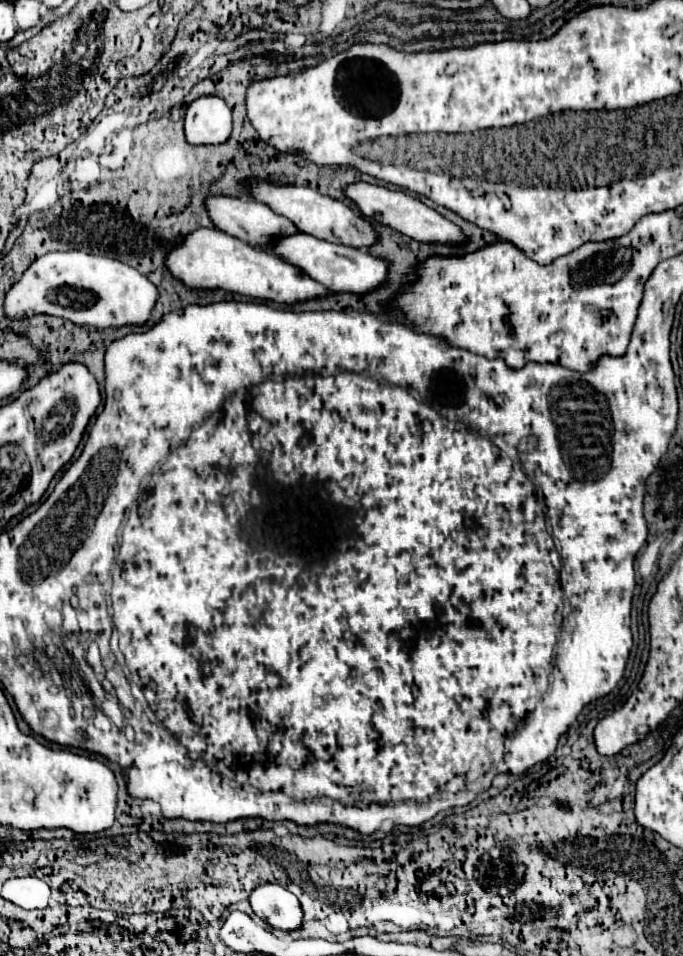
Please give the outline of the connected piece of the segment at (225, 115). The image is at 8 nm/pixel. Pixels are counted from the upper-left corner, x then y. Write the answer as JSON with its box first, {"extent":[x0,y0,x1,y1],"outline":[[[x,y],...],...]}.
{"extent":[184,96,232,144],"outline":[[[200,96],[186,108],[184,132],[190,144],[222,144],[232,132],[228,104],[216,96]]]}

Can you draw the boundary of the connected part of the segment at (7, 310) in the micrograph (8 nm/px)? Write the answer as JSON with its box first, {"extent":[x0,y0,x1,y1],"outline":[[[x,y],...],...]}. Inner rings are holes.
{"extent":[4,250,156,330],"outline":[[[82,250],[48,252],[32,262],[22,278],[8,290],[4,300],[4,318],[16,320],[32,312],[60,316],[80,326],[104,330],[126,324],[144,324],[156,298],[156,286],[120,260],[86,254]]]}

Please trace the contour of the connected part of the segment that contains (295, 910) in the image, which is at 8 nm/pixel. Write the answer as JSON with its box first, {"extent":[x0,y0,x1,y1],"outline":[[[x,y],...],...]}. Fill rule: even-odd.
{"extent":[250,884,302,930],"outline":[[[260,884],[250,894],[250,906],[256,916],[278,930],[296,930],[302,920],[298,898],[280,884]]]}

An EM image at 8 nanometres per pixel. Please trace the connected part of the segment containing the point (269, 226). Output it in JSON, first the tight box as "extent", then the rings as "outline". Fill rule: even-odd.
{"extent":[204,194,298,248],"outline":[[[210,194],[206,200],[204,200],[204,206],[208,210],[208,216],[210,220],[214,222],[214,226],[242,242],[248,242],[250,246],[260,246],[260,248],[266,248],[266,244],[276,238],[276,236],[288,236],[288,234],[294,234],[298,232],[296,226],[284,218],[284,216],[278,216],[274,214],[266,204],[262,202],[256,202],[256,200],[250,200],[250,198],[228,198],[228,196],[214,196]]]}

